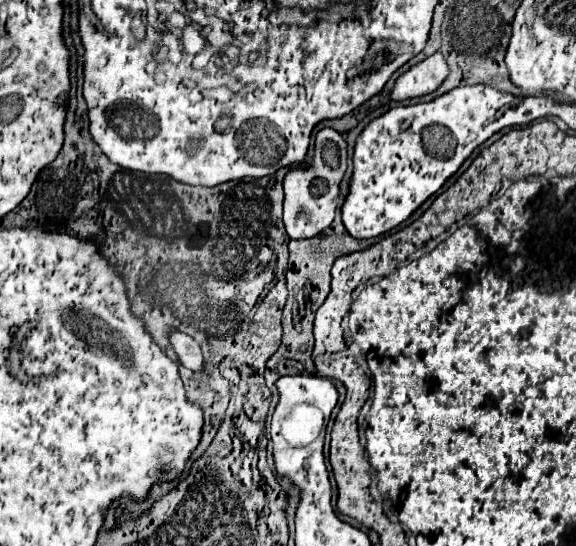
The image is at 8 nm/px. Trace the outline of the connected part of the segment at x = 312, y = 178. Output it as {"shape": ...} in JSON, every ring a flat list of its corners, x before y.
{"shape":[[321,128,315,136,313,158,305,166,293,166,283,180,285,190,285,210,283,222,291,238,311,238,323,232,335,218,335,208,339,202,339,182,347,168,347,144,343,134,333,128]]}

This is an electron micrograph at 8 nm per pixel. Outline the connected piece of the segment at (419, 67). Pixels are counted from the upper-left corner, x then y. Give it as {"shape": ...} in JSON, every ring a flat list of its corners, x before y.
{"shape":[[441,52,431,54,423,62,415,64,407,72,403,72,393,86,391,98,393,100,407,100,407,98,417,98,423,94,433,92,449,74,447,62]]}

